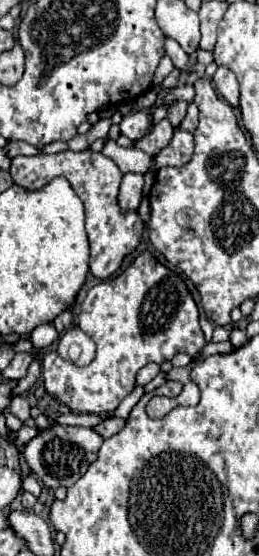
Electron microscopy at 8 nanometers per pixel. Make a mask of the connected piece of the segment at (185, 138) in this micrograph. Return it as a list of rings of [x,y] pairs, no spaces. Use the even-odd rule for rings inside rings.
[[[176,128],[170,144],[166,148],[162,148],[160,154],[156,156],[156,163],[153,168],[154,175],[162,166],[184,166],[192,158],[192,148],[194,148],[192,134],[180,132]]]

